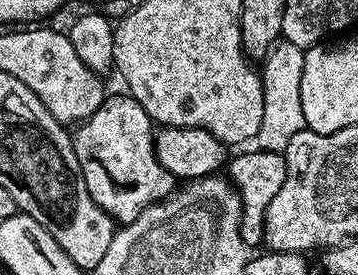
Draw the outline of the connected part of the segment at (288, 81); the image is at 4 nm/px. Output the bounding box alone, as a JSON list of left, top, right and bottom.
[256,39,306,153]

